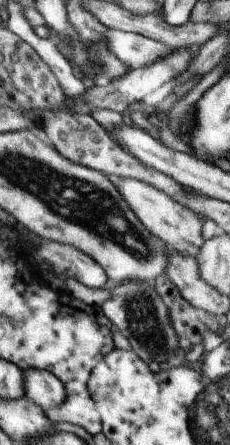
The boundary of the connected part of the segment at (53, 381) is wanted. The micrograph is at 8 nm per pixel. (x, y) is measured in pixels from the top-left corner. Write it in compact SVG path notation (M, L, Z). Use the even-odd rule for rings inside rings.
M38 368L27 369L25 373L25 396L43 407L44 411L65 403L66 384L54 373Z

